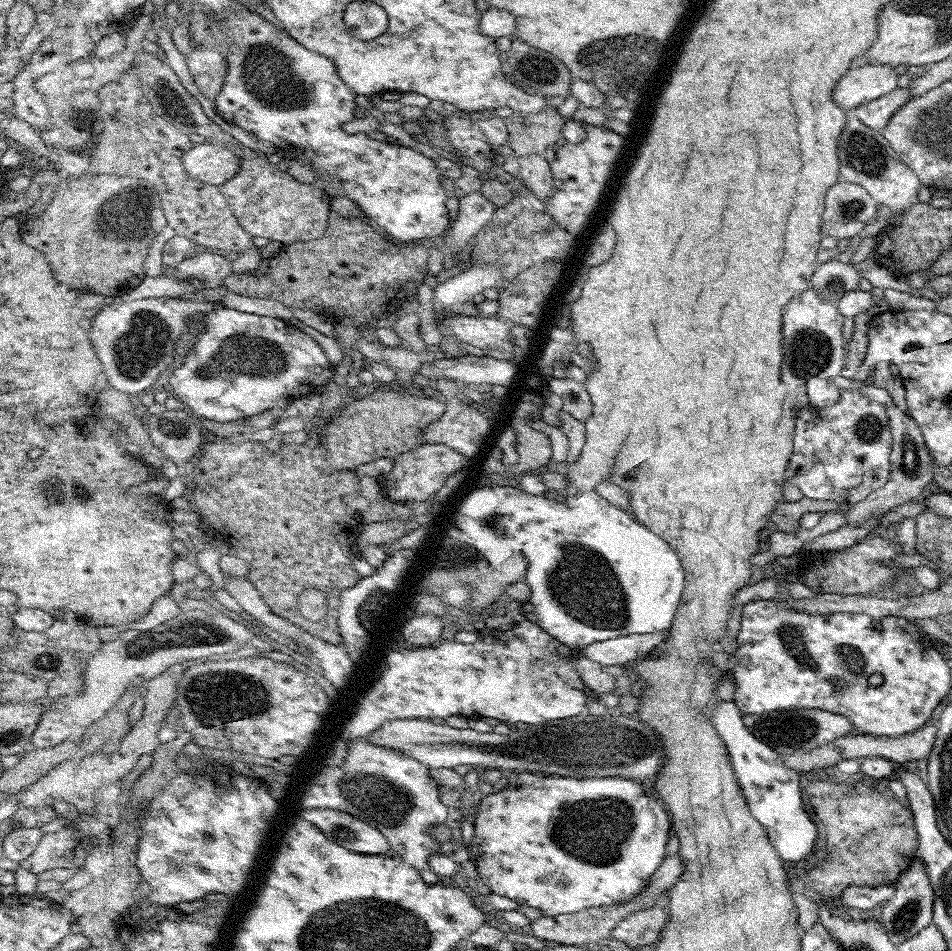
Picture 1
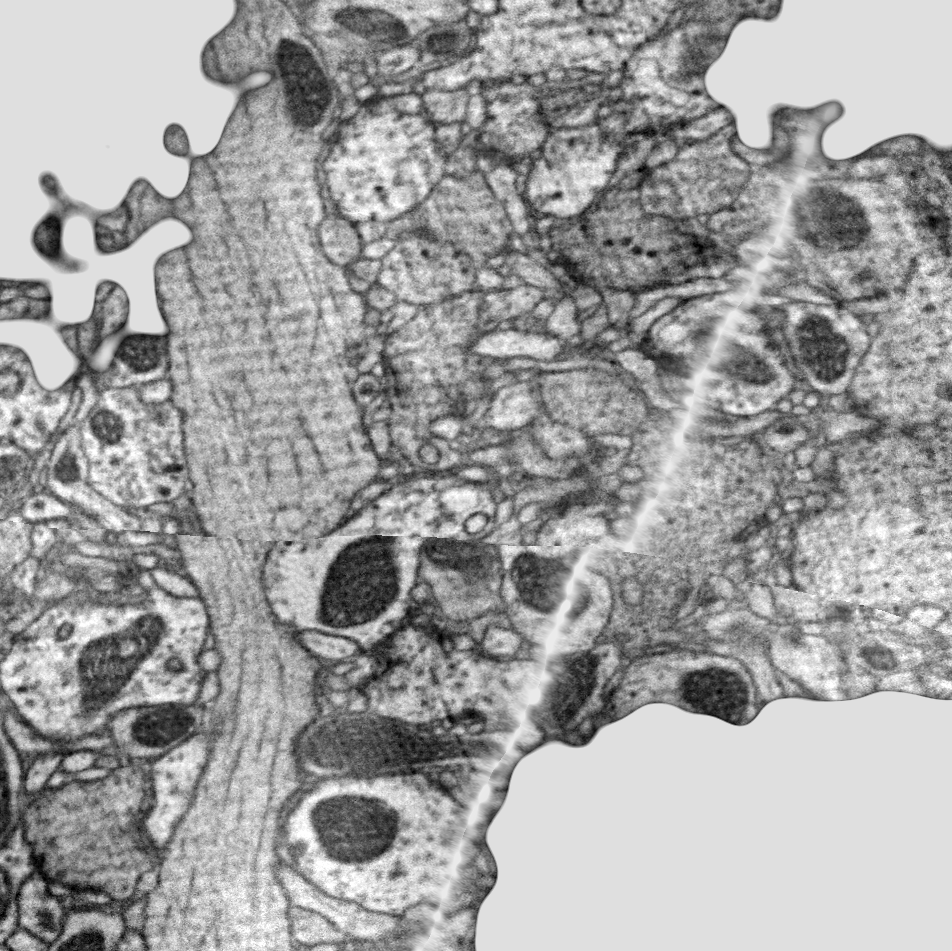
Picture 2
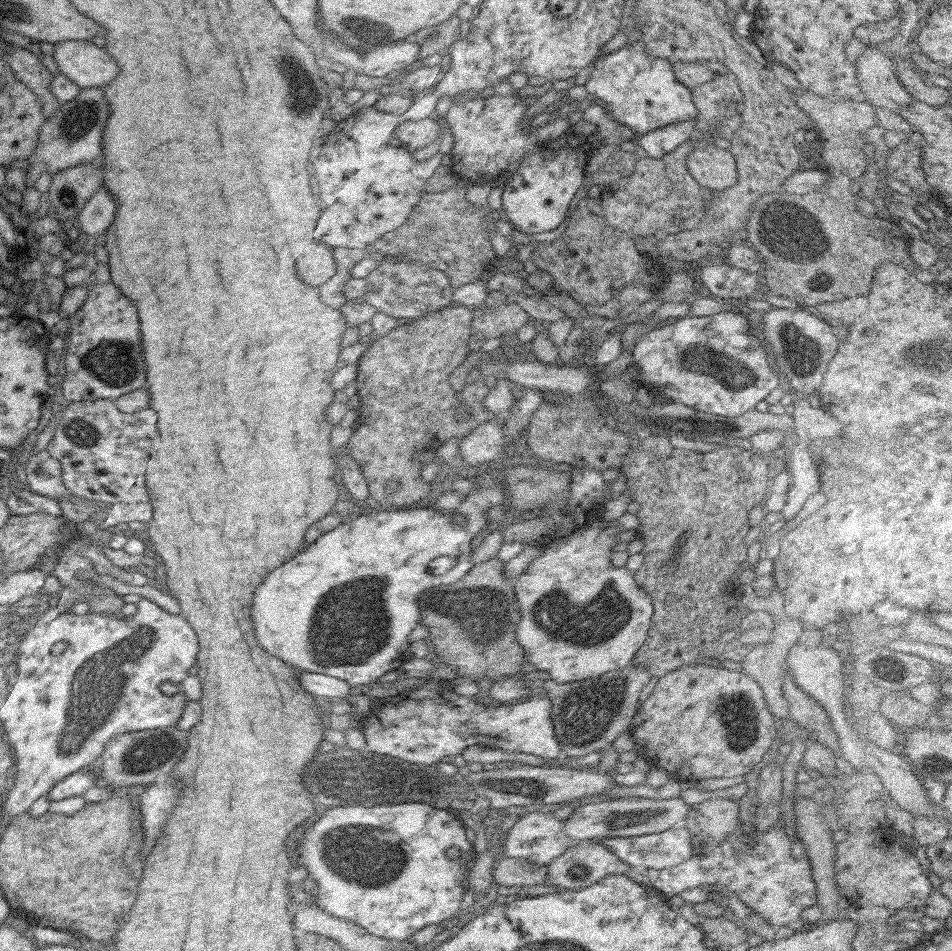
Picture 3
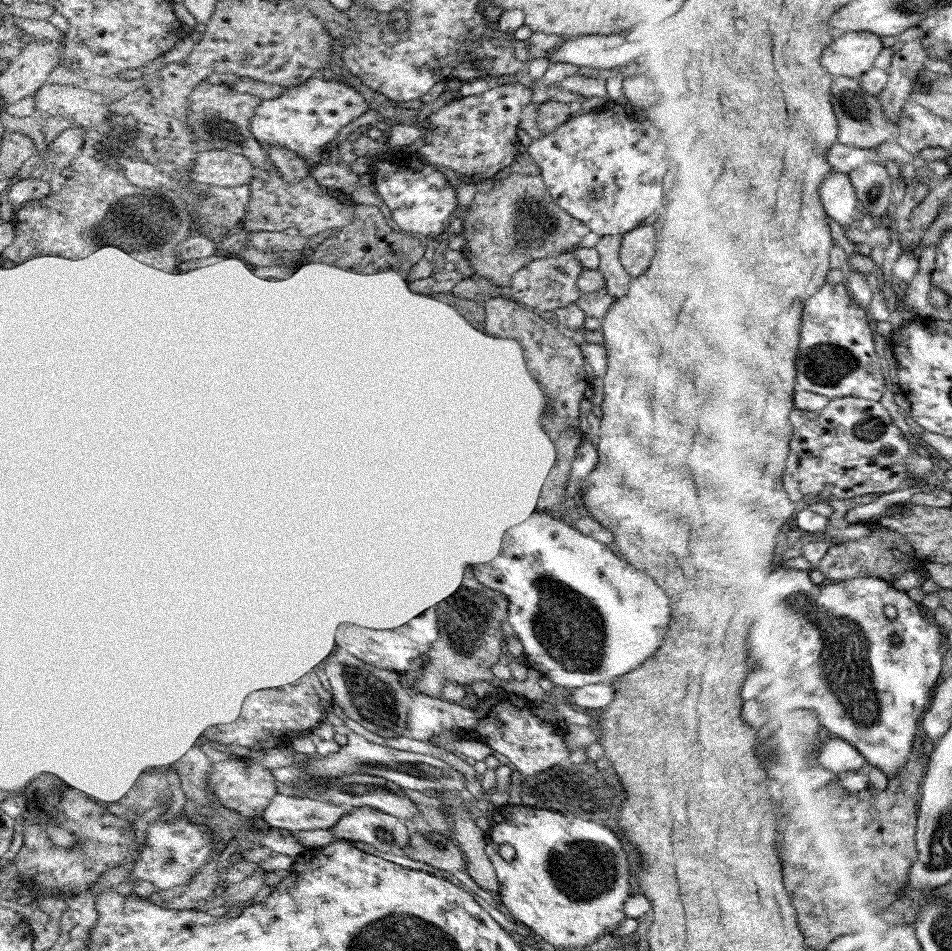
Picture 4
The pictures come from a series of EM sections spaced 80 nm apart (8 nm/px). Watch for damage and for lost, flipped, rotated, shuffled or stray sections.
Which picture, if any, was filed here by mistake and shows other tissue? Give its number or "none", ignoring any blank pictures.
none

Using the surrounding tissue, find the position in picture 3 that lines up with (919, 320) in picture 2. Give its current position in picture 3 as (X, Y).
(883, 322)

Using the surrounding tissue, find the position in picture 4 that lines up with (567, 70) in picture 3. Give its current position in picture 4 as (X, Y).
(391, 92)

